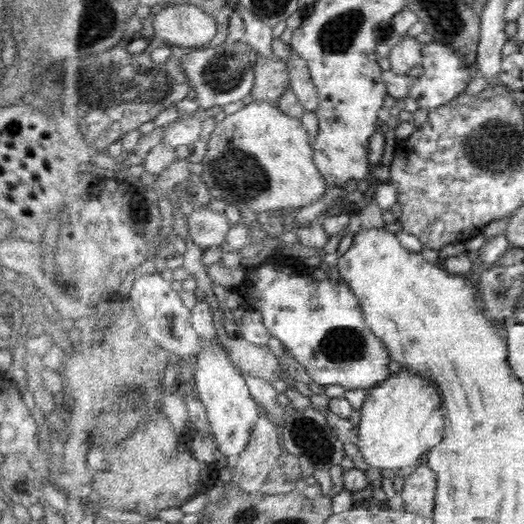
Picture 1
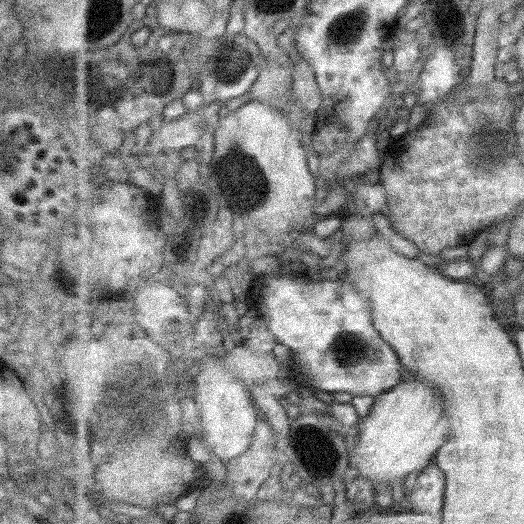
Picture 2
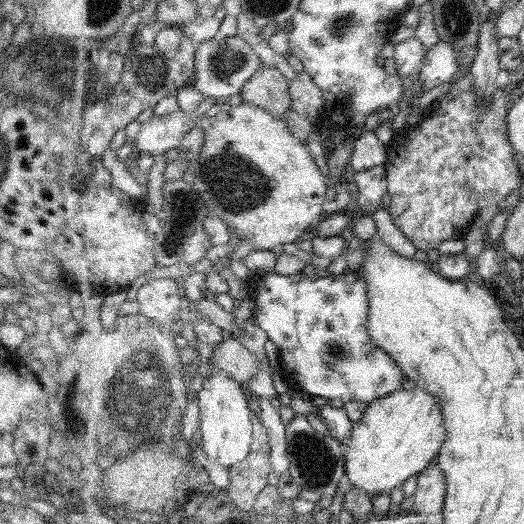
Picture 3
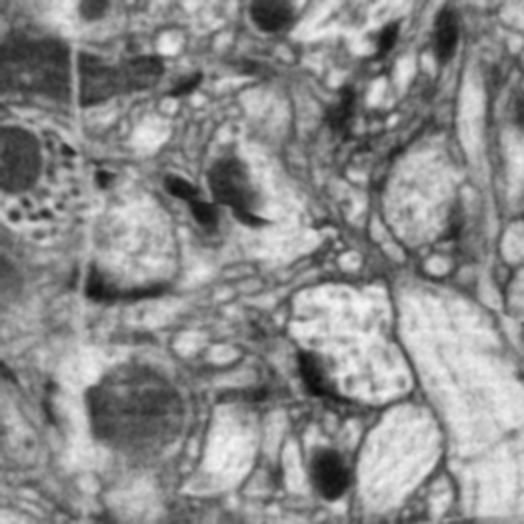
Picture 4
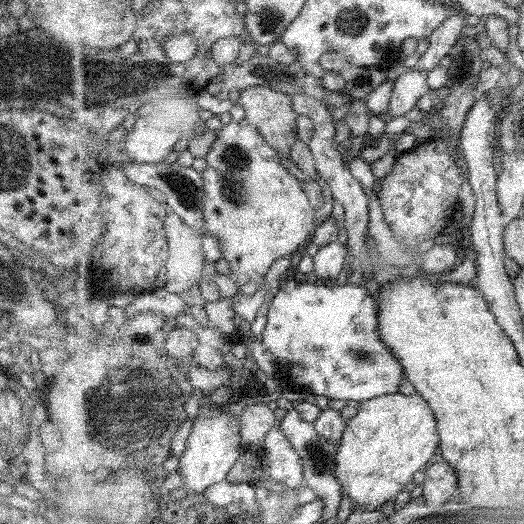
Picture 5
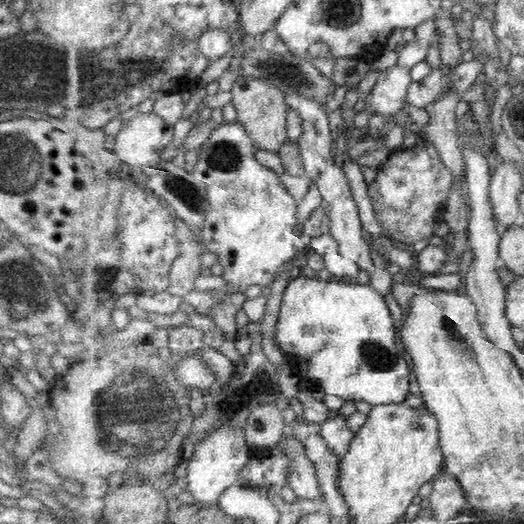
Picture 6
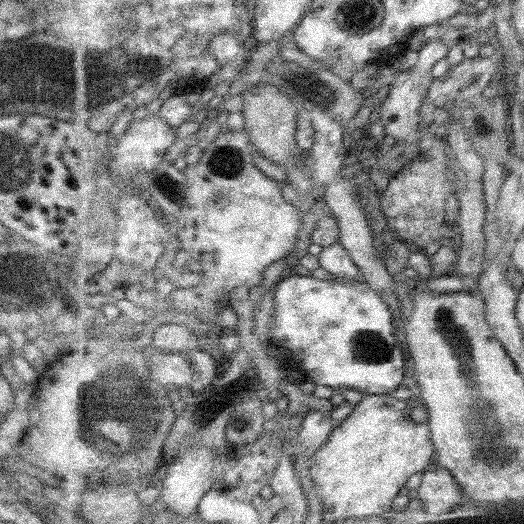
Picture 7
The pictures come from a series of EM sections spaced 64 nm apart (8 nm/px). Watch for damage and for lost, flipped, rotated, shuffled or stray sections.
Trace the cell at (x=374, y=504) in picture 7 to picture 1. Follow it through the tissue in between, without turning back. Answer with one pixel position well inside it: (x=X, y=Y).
(x=400, y=421)

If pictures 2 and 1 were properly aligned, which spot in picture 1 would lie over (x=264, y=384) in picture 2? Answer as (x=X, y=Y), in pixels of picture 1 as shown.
(x=260, y=378)

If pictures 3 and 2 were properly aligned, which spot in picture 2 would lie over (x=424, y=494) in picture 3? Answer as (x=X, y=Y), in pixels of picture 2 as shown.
(x=425, y=493)

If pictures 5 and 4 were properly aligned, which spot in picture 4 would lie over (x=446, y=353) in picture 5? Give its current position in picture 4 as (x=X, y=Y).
(x=451, y=366)

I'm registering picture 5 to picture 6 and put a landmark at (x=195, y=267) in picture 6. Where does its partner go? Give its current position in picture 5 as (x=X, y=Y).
(x=191, y=263)

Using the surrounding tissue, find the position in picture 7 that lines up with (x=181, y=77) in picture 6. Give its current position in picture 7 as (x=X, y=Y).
(x=190, y=78)

